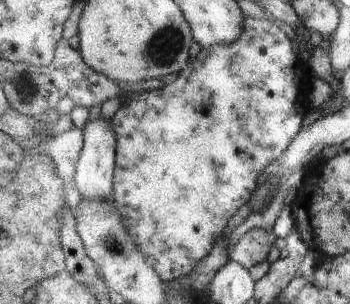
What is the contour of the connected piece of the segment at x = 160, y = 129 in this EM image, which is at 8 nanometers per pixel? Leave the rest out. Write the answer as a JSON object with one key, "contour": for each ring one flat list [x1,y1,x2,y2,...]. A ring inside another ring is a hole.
{"contour":[[270,17,264,21,248,18,242,38,238,41,220,43,220,45,214,45,212,49,203,49,196,60,192,59,188,71,184,71,184,75,180,75,178,81,170,83,162,91,140,93,134,101,124,104,117,111,112,118,112,125,114,125,116,137,118,137,114,203,124,215,124,223,126,223,130,237,138,243,138,249,142,251,142,255,162,275,165,283,177,282,198,269,198,265,214,251,216,241,220,237,224,237,224,233,229,230,230,219,236,217,236,213,254,197,259,186,260,175,266,172,268,165,279,161,290,149,296,136,302,133,302,125,306,119,304,115,309,112,308,107,304,105,308,101,304,95,310,95,310,87,306,87,306,85,312,85,313,76,314,71,309,62,301,58,298,41,292,41,286,31,274,23,273,18]]}

